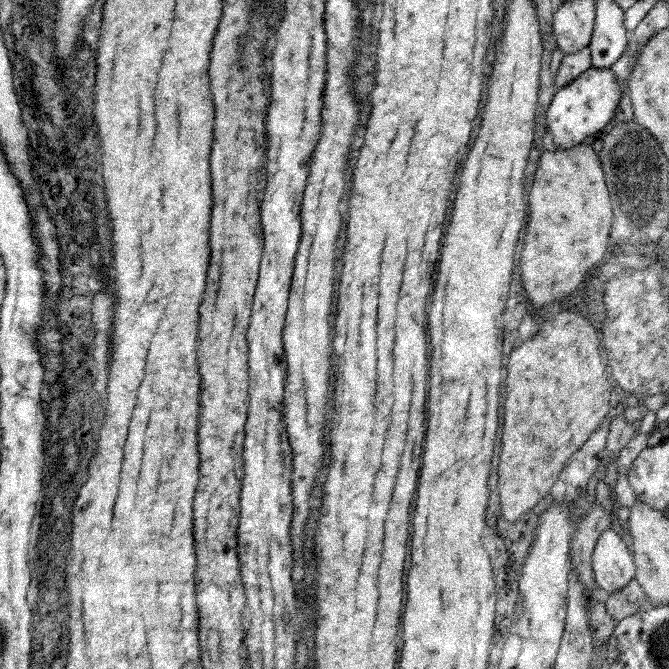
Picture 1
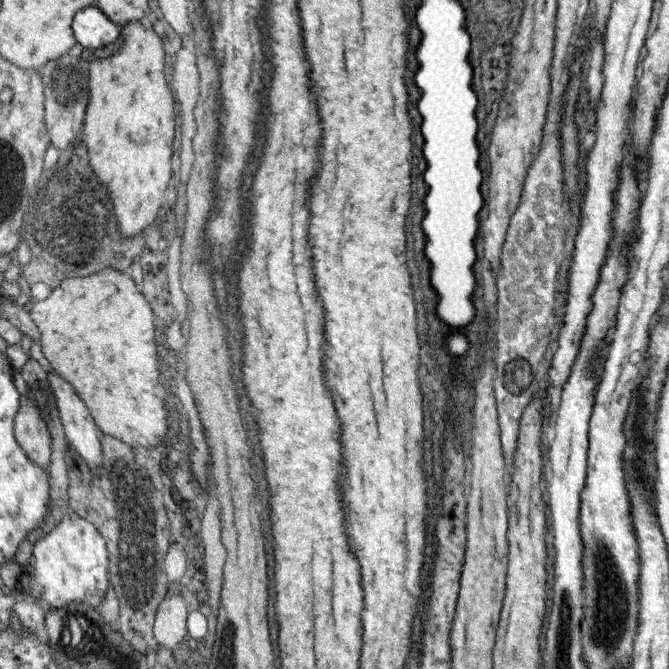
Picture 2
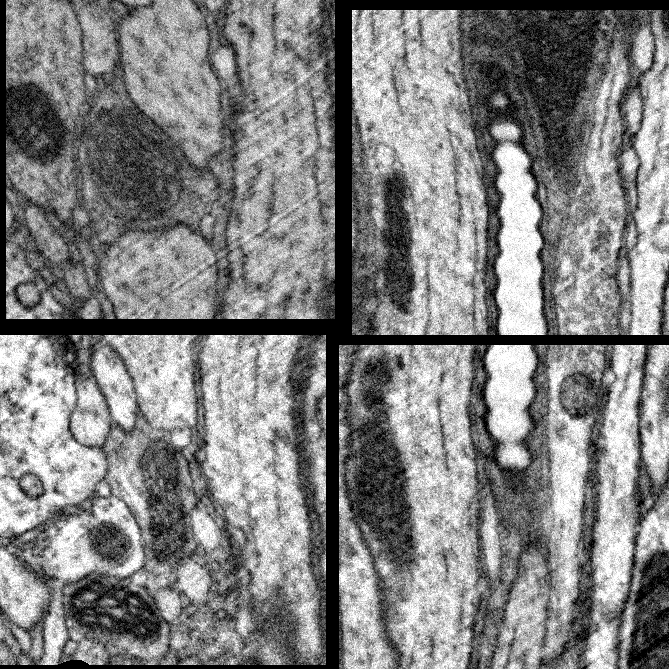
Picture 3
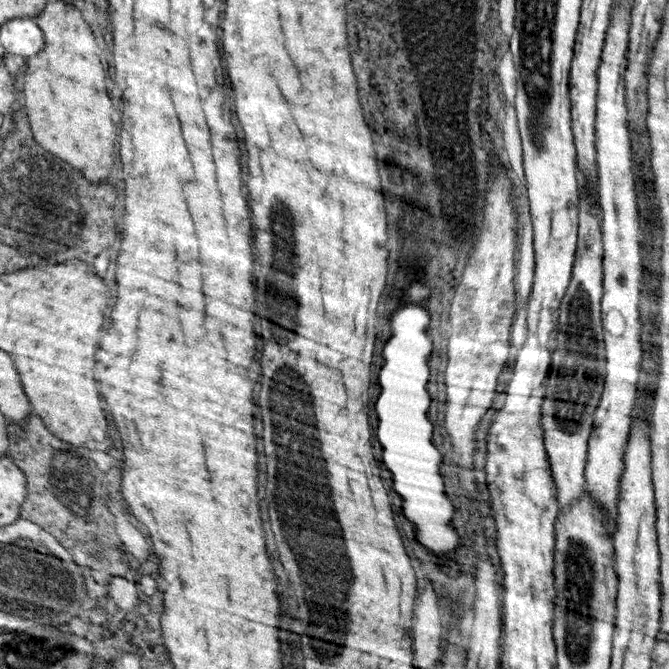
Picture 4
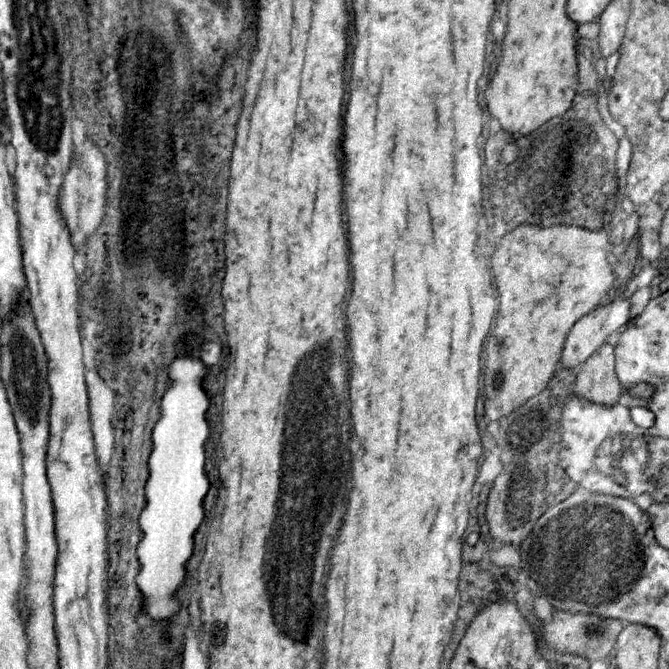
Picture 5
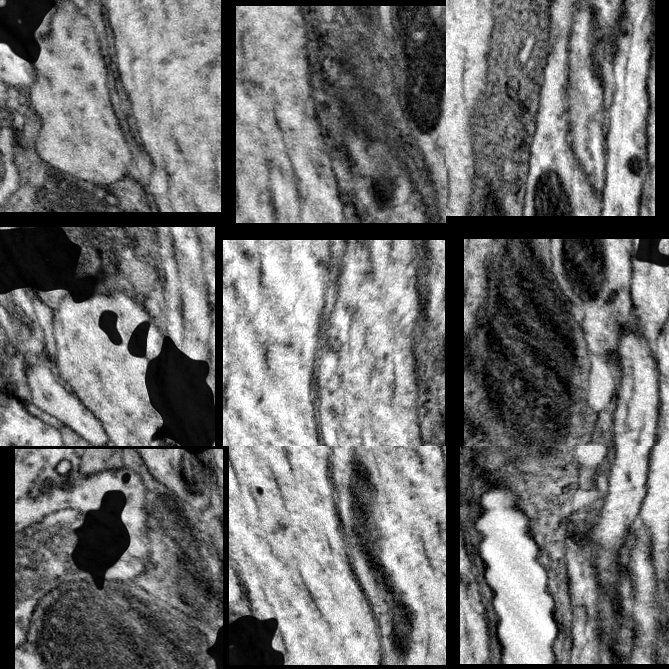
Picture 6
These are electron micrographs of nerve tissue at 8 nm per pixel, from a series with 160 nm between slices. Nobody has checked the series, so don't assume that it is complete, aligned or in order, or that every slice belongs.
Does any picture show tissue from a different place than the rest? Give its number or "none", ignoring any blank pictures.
none

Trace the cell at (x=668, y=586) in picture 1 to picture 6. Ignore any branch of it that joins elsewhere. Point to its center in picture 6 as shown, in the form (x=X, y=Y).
(x=100, y=455)

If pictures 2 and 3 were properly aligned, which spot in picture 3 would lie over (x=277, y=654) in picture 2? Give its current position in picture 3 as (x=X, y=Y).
(x=307, y=642)

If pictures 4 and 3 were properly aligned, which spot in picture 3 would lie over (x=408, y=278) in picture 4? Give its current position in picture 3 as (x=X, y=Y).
(x=515, y=257)

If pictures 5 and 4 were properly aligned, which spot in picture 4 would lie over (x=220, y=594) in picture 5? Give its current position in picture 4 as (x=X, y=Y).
(x=400, y=610)

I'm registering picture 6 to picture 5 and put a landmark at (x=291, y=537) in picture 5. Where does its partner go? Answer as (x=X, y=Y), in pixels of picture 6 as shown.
(x=395, y=590)

